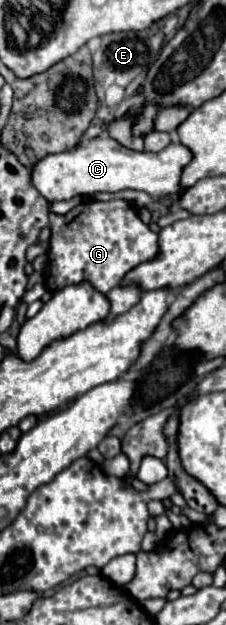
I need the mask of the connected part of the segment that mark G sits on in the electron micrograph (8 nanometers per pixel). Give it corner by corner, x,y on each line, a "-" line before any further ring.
125,200
83,202
67,214
49,212
49,252
45,284
51,292
65,286
89,282
101,294
113,290
125,272
157,256
157,234
137,216
133,204

